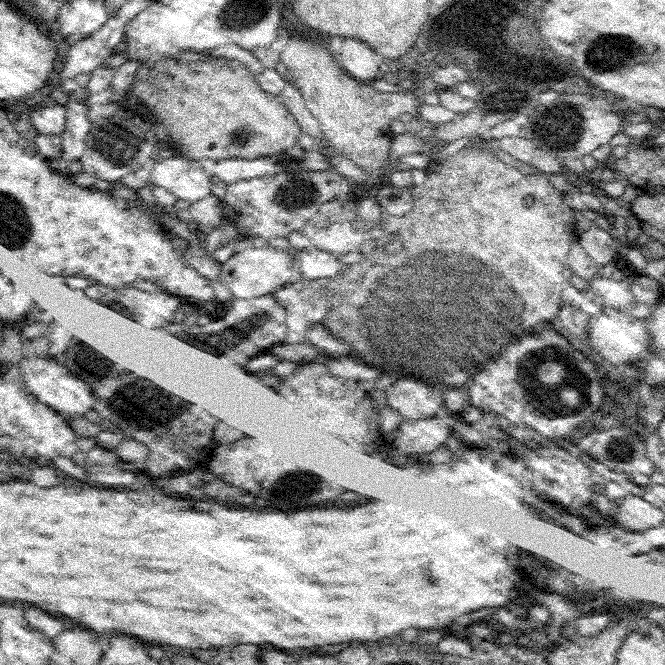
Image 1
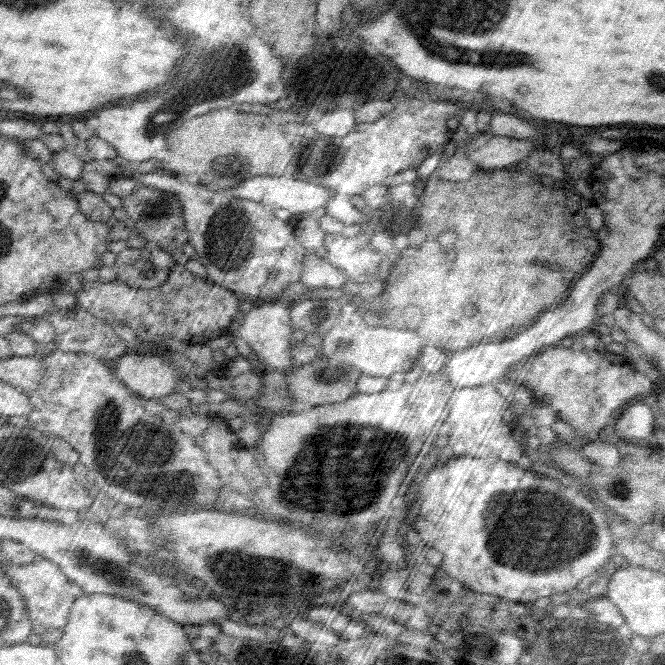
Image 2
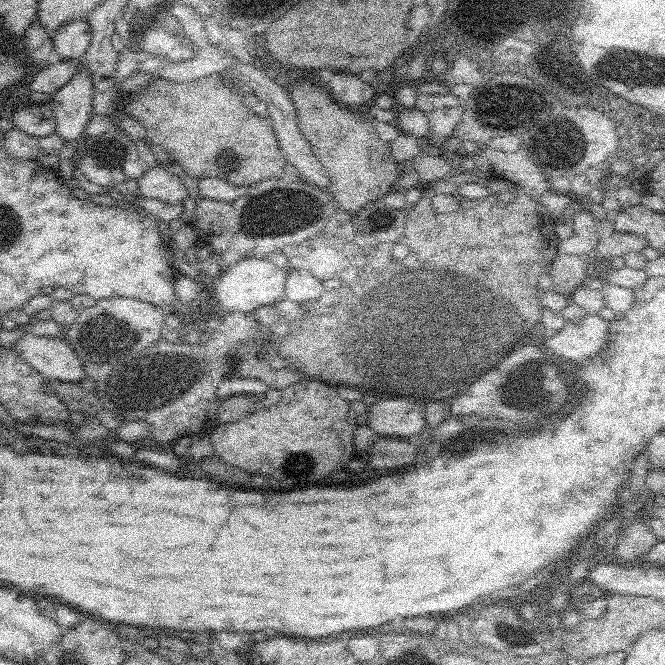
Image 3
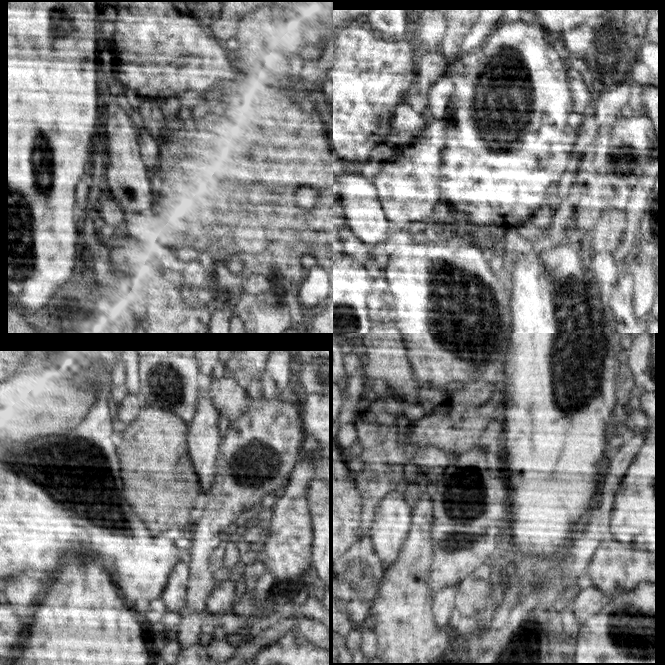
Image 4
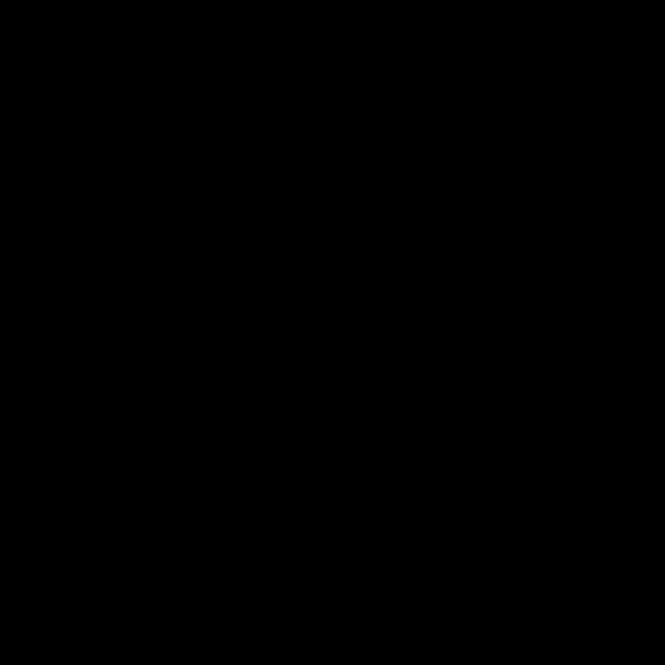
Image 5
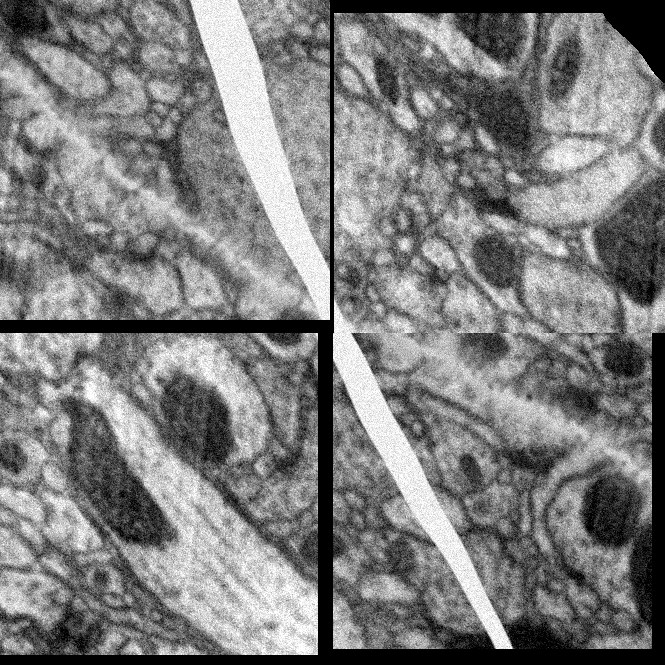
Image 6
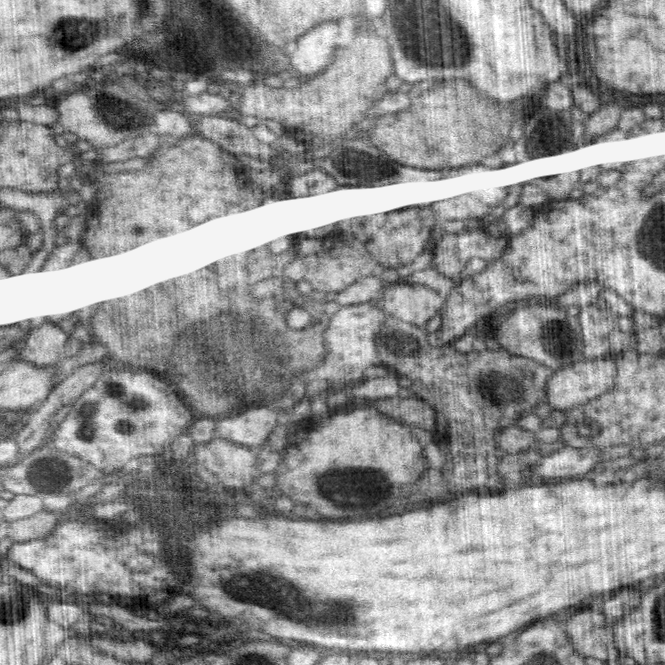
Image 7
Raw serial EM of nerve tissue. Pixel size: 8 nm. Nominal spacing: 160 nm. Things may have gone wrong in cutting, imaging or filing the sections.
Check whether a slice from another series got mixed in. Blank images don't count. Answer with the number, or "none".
none

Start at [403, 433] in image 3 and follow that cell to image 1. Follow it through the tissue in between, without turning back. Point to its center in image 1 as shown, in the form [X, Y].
[412, 401]

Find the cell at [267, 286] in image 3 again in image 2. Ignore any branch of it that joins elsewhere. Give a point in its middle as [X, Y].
[267, 328]

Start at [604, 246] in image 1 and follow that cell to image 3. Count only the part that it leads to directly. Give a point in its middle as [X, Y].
[584, 240]

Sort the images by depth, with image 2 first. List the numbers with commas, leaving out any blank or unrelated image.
2, 4, 6, 7, 1, 3

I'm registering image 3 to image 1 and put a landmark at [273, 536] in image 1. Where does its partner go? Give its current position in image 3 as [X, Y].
[281, 518]

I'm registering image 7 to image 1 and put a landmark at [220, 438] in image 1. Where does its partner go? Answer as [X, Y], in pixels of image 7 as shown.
[435, 424]

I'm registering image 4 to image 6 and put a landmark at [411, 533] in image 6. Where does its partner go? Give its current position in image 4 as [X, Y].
[403, 553]

